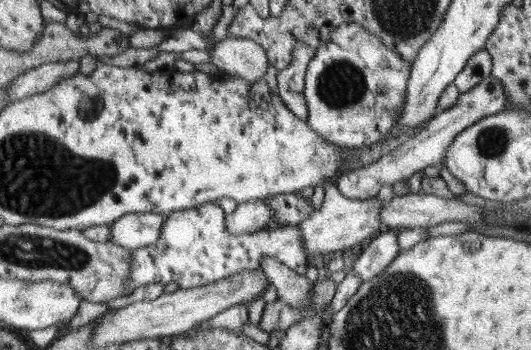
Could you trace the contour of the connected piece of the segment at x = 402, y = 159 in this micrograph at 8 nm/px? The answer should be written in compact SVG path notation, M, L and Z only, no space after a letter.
M490 74L468 92L460 93L454 106L445 109L443 112L439 110L433 119L427 122L425 128L413 138L409 138L407 142L400 144L395 150L384 154L377 162L358 167L352 171L346 171L337 178L335 186L342 195L351 199L372 198L378 194L382 186L393 186L395 183L423 171L426 167L438 165L458 134L461 134L466 128L479 122L482 118L503 111L507 106L506 90L504 90L502 82Z

